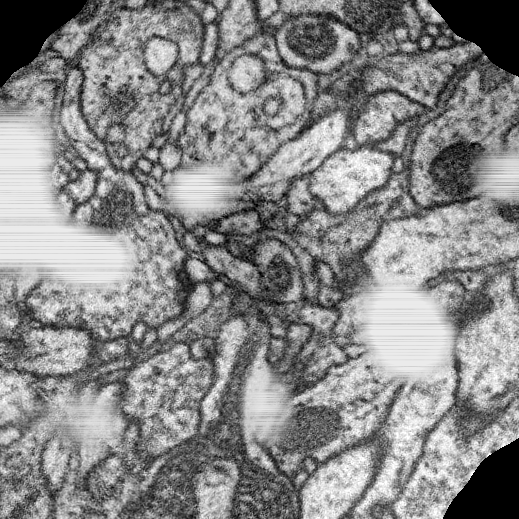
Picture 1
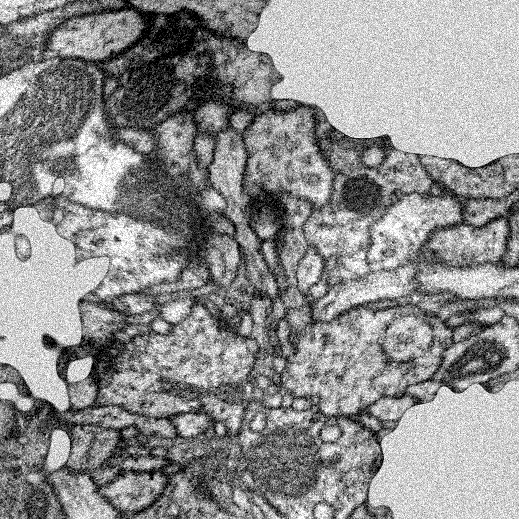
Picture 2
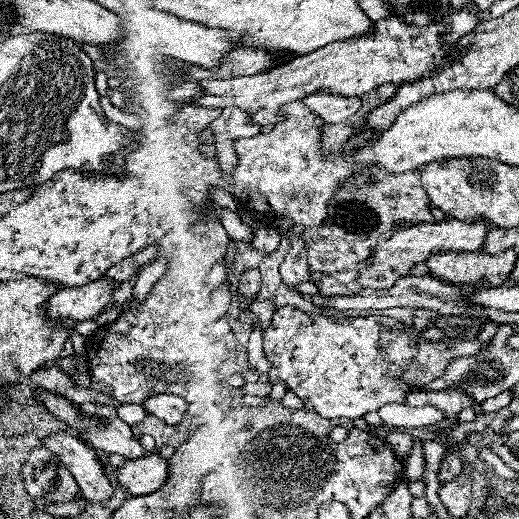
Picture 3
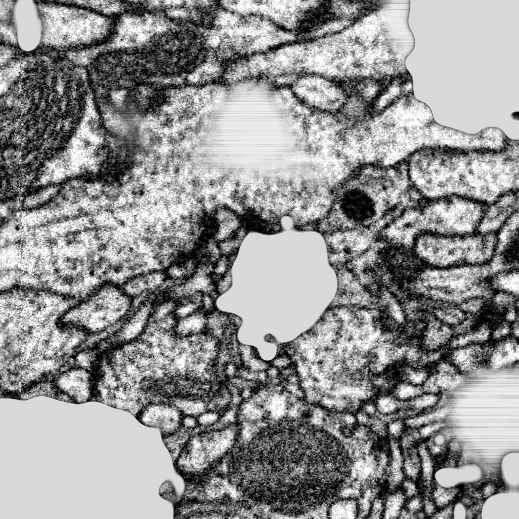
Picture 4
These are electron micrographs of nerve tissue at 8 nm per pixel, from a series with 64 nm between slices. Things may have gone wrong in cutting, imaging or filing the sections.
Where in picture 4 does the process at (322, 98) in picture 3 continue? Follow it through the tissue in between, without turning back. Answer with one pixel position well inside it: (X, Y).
(317, 92)

